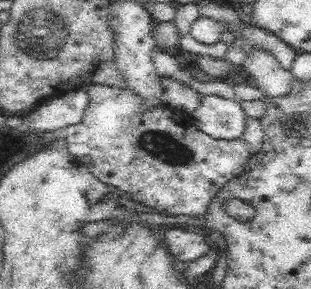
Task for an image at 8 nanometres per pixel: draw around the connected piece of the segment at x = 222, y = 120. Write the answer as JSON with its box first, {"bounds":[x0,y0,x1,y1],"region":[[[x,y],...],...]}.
{"bounds":[192,95,245,140],"region":[[[210,95],[204,96],[204,105],[192,113],[192,123],[213,139],[232,140],[242,137],[245,117],[245,112],[234,98]]]}

